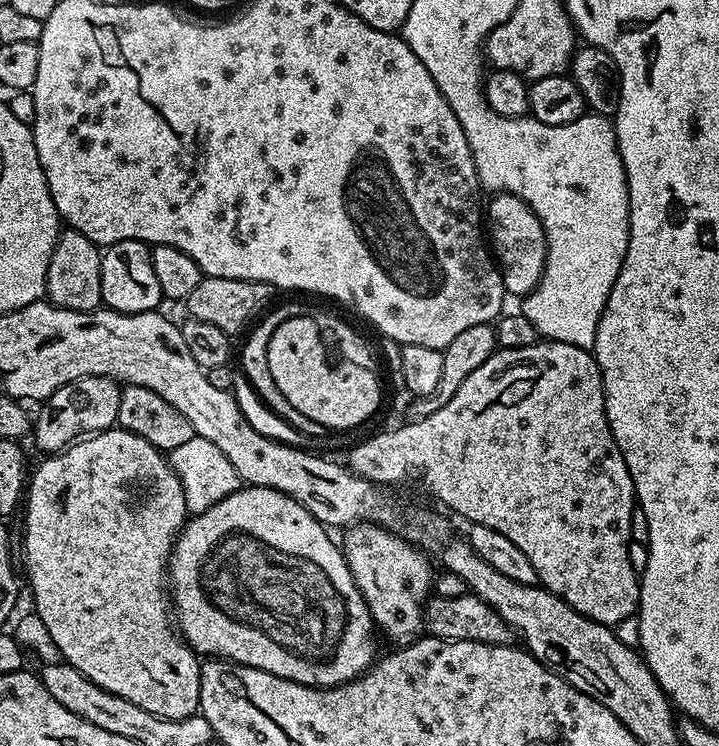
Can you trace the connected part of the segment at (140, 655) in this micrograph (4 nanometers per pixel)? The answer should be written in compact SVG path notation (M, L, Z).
M113 426L104 432L97 432L91 436L85 436L77 439L76 443L69 444L67 448L61 452L53 452L43 457L44 461L36 468L36 473L31 473L30 479L26 484L26 495L22 500L22 513L24 512L24 572L28 575L28 588L32 591L31 607L38 614L38 618L42 618L42 623L46 625L46 630L50 630L50 638L54 638L54 646L58 646L61 661L70 666L74 666L74 670L78 670L82 674L86 674L86 678L90 678L90 682L94 682L98 686L102 686L102 690L110 690L110 694L118 694L122 698L126 698L126 702L134 702L134 706L142 706L142 710L150 710L150 714L161 716L162 718L174 718L181 720L187 716L197 715L200 706L200 666L201 661L198 659L197 653L192 651L190 645L184 641L184 637L180 635L177 625L174 623L173 613L170 611L170 585L168 583L168 559L172 553L172 548L176 544L176 538L180 535L180 529L184 527L189 519L190 513L186 504L186 494L183 492L182 482L179 480L178 474L169 464L169 457L161 452L159 448L150 446L150 442L146 442L146 438L138 438L138 434L134 434L130 430L119 426Z

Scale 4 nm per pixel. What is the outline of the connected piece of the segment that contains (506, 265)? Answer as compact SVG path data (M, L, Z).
M497 192L486 204L486 236L490 241L491 251L504 279L505 293L512 292L517 298L532 293L544 273L548 257L548 243L544 237L544 227L522 198L509 192Z

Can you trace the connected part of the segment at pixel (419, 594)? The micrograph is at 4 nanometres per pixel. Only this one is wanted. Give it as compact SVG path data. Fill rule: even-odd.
M354 524L343 536L344 561L370 610L373 625L379 631L381 628L396 646L421 639L426 628L426 605L434 588L433 561L429 553L379 524Z

